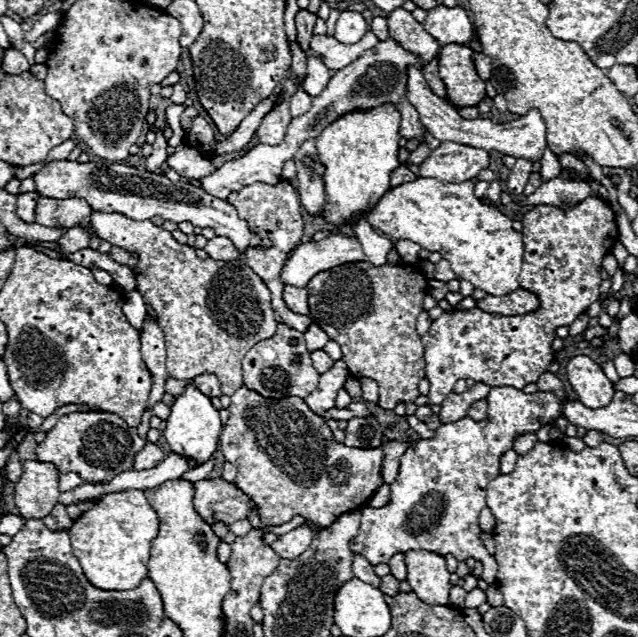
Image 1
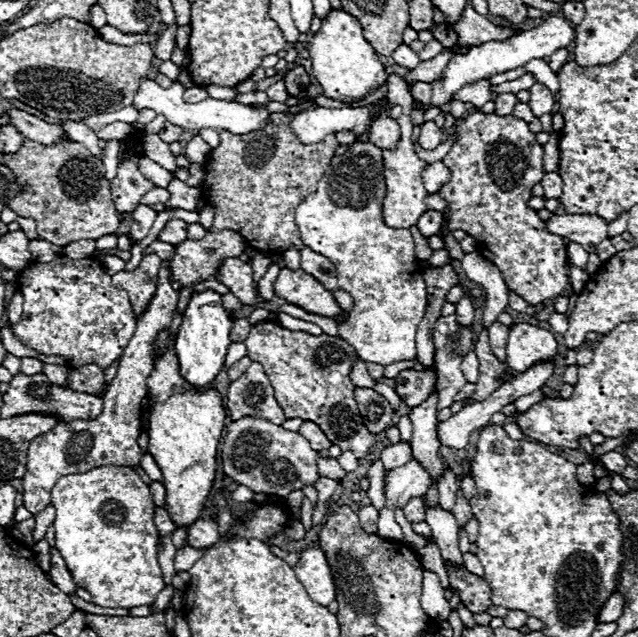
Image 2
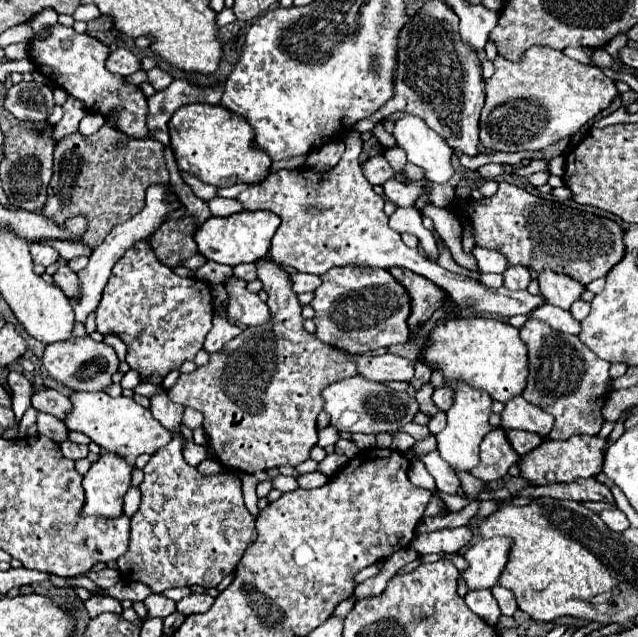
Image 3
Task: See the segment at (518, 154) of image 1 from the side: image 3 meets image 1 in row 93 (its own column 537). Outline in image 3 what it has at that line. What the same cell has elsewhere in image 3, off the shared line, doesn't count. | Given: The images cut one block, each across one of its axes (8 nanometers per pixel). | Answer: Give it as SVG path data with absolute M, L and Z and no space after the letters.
M514 396L512 400L506 402L504 410L500 412L502 426L508 430L528 430L536 432L540 436L548 436L552 430L554 418L550 414L544 414L538 406L532 406L526 402L522 396Z

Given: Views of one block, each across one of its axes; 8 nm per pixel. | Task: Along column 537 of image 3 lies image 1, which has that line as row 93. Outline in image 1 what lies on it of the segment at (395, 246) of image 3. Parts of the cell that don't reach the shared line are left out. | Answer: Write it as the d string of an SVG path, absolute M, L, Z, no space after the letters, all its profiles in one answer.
M300 88L300 90L292 96L292 100L290 100L290 116L292 116L292 118L302 116L302 114L306 114L306 112L310 110L310 106L312 106L312 96L306 94L306 92Z

